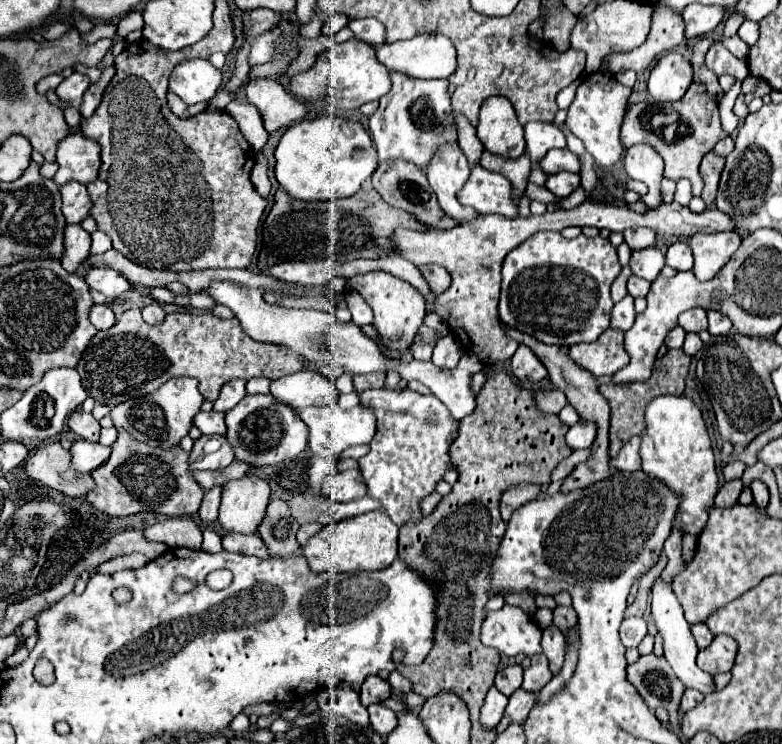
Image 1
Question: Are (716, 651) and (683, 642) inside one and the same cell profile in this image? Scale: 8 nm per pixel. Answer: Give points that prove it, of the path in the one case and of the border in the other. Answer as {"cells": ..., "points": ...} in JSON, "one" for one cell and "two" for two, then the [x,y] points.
{"cells":"two","points":[[700,649],[696,659],[697,666],[701,670],[703,670],[703,672],[707,672],[707,674],[710,674],[714,677]]}

